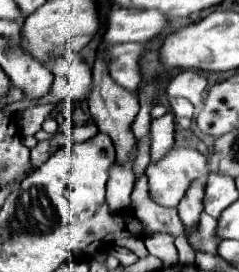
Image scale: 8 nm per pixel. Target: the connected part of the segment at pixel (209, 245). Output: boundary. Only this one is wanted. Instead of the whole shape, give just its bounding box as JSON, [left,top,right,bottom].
[188,213,218,253]

